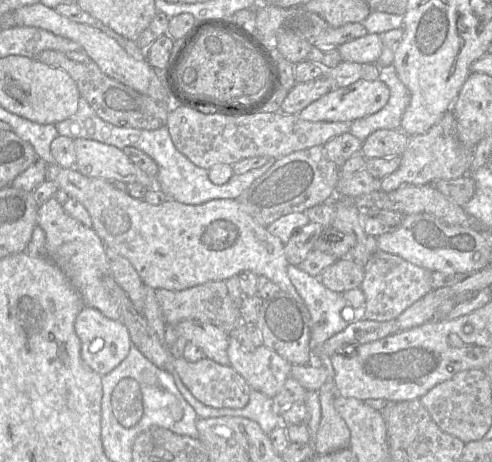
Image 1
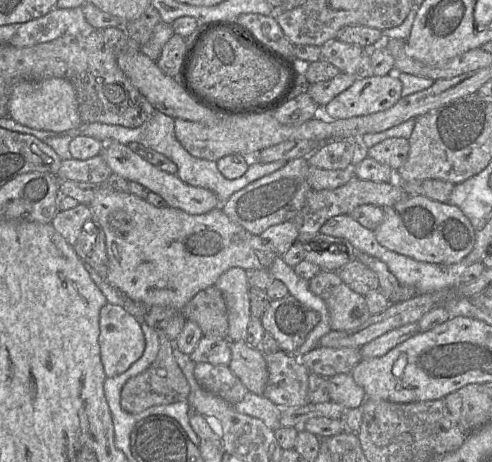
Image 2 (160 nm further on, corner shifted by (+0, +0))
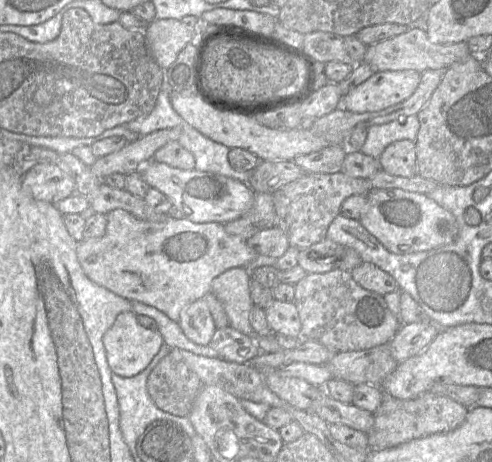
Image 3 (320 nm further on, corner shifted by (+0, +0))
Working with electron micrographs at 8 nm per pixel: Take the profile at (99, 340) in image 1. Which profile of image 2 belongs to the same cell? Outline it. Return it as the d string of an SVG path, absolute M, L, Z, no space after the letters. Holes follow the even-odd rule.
M105 304L99 314L100 357L106 377L125 372L143 354L145 337L142 320L123 307Z

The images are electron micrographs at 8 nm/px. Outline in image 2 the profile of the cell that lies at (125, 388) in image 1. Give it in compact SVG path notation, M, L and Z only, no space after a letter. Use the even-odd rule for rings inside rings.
M163 330L157 331L160 347L156 359L144 372L130 378L121 390L120 405L127 413L138 414L151 406L188 400L190 395L189 382L173 356L175 343L167 338Z

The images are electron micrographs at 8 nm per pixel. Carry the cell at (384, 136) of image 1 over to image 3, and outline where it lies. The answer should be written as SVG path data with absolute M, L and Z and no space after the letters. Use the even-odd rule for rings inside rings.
M400 140L388 145L378 158L380 169L393 176L417 175L417 154L413 141Z

